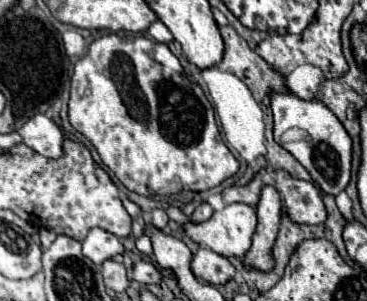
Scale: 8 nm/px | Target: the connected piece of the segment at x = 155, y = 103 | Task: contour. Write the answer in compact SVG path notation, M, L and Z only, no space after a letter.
M104 35L92 41L88 53L74 65L68 119L72 127L94 145L102 163L114 171L122 185L146 197L212 189L238 171L238 161L224 145L214 119L214 107L200 85L192 85L184 77L182 65L168 45L144 37L126 39L120 35Z

